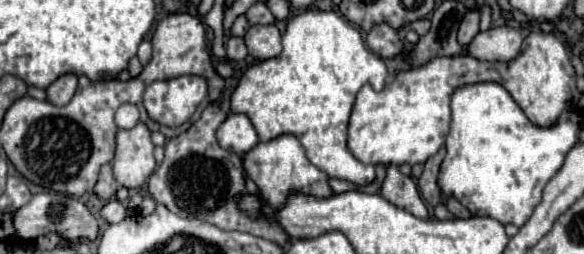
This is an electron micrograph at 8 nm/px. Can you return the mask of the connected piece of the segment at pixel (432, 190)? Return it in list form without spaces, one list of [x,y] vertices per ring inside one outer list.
[[[441,148],[435,156],[431,156],[431,158],[425,162],[423,174],[421,174],[421,178],[417,180],[421,198],[423,198],[427,204],[431,204],[431,206],[435,206],[435,204],[439,204],[439,202],[443,200],[443,196],[441,196],[441,192],[439,192],[439,186],[437,186],[437,174],[439,174],[439,166],[441,166],[443,158],[445,158],[445,148]]]

